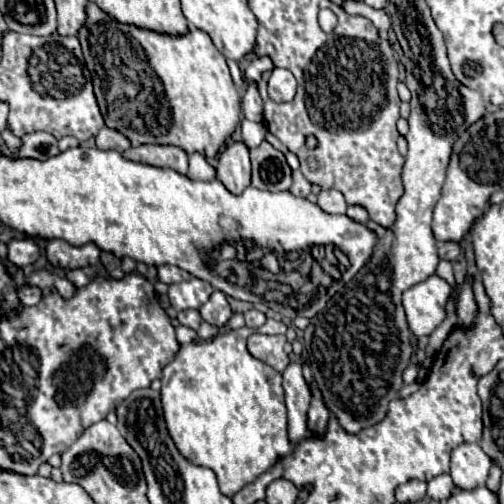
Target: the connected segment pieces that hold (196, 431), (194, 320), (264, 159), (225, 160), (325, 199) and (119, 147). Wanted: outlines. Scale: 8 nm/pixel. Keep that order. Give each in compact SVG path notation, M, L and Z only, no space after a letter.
M268 318L266 324L260 326L260 328L248 328L248 326L244 326L244 328L238 328L238 330L230 330L230 332L226 332L226 334L220 334L220 336L208 340L208 342L184 344L184 346L180 348L180 352L176 354L176 358L174 358L174 360L164 368L164 372L162 372L162 390L160 390L160 392L162 392L164 418L166 418L168 432L170 432L172 440L174 440L174 444L176 444L176 448L180 450L180 454L182 454L186 460L190 460L190 462L194 462L194 464L198 464L198 466L208 466L208 468L212 468L214 474L216 474L216 478L218 478L220 492L226 494L226 496L230 496L230 498L232 498L240 488L244 488L246 484L254 482L260 474L264 474L264 472L266 472L270 466L274 466L280 458L284 458L286 454L292 452L292 444L290 444L290 438L288 438L288 432L286 432L288 418L286 418L286 406L284 406L282 374L276 372L272 366L264 364L262 360L256 360L256 358L248 352L248 348L246 348L248 338L250 338L252 334L256 334L256 332L286 332L286 326L284 326L282 322L278 322L278 320Z
M182 310L182 312L178 312L178 320L182 326L190 326L194 330L198 330L198 326L202 322L198 310Z
M262 142L258 148L250 150L252 160L252 186L258 190L290 190L292 176L290 166L282 152L278 152L270 142Z
M242 140L228 142L218 158L218 180L232 192L240 194L250 186L250 160L248 148Z
M322 190L320 196L318 196L318 204L320 208L324 208L326 212L332 212L332 214L344 214L346 212L346 202L342 198L338 198L338 206L336 206L336 198L330 196L332 192L330 190Z
M102 128L96 136L96 146L100 150L116 150L116 152L124 152L126 148L130 148L130 140L120 134L118 130L110 130L110 128Z

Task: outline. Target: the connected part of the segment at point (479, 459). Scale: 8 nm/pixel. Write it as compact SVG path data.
M464 442L452 452L450 476L462 490L472 490L486 484L490 472L490 456L476 442Z

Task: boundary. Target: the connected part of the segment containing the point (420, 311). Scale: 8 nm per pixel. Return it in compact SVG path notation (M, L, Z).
M436 274L404 292L402 304L416 336L430 336L446 320L450 292L448 282Z

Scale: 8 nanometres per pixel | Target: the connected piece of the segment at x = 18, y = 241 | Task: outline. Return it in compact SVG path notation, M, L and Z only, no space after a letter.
M18 236L8 242L8 260L16 266L34 264L40 258L40 248L34 238Z

